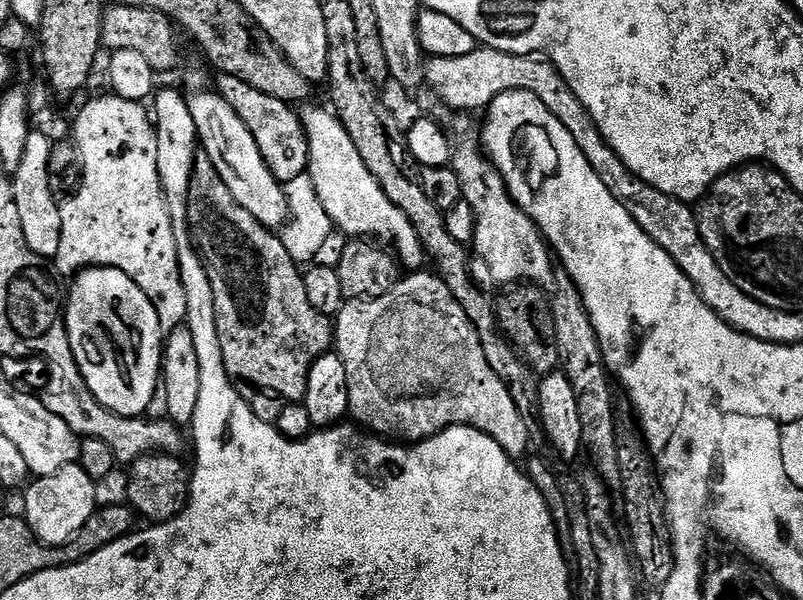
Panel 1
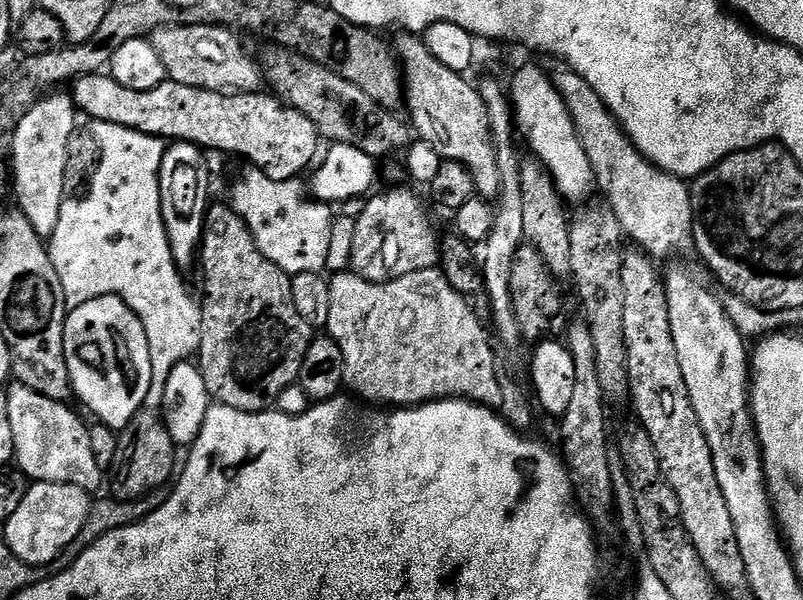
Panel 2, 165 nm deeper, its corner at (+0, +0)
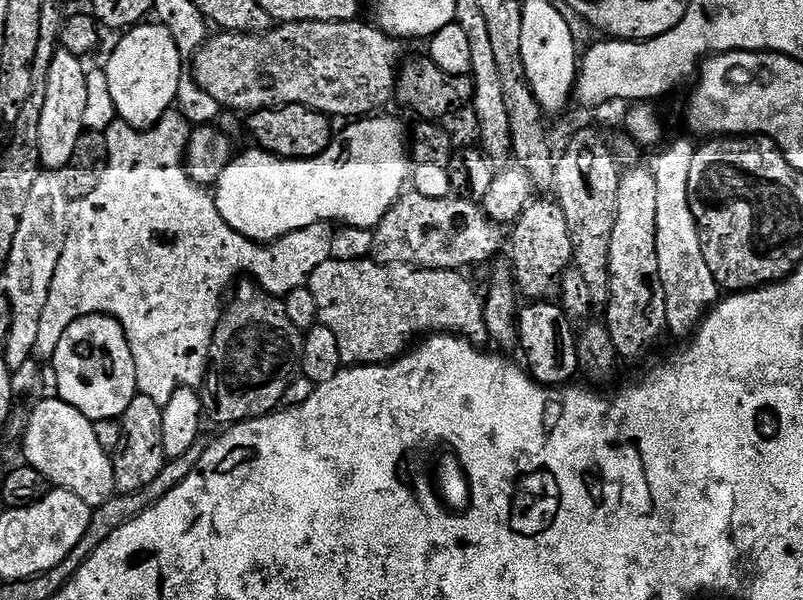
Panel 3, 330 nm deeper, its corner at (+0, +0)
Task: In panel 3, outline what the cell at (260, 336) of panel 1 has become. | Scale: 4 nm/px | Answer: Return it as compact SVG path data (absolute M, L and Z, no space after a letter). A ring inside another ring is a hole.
M255 282L244 283L248 284L235 285L232 301L230 296L220 313L202 385L202 403L207 419L224 424L220 426L257 420L277 411L286 390L301 375L304 338L301 329L290 322L283 299L265 292Z

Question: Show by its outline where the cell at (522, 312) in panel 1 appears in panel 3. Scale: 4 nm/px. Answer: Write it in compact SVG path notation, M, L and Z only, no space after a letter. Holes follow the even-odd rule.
M536 198L526 206L526 210L517 218L510 232L510 248L512 244L512 264L514 279L521 297L528 302L552 302L559 297L562 278L567 268L573 267L572 239L570 226L566 224L566 214L562 214L562 206L552 198Z

